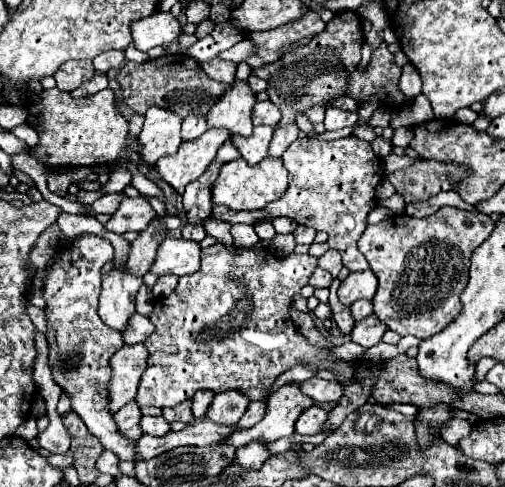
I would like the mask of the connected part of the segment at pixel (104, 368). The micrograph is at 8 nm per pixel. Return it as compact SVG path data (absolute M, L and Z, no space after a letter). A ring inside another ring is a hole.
M82 234L72 248L60 250L60 260L52 266L50 278L44 284L46 296L46 316L48 316L48 362L56 384L70 394L74 412L84 420L90 434L102 440L106 450L112 450L120 460L136 462L136 442L128 440L118 432L114 416L110 412L108 382L110 382L110 358L124 346L122 334L114 332L98 316L98 296L100 296L100 268L114 258L114 248L108 240Z

